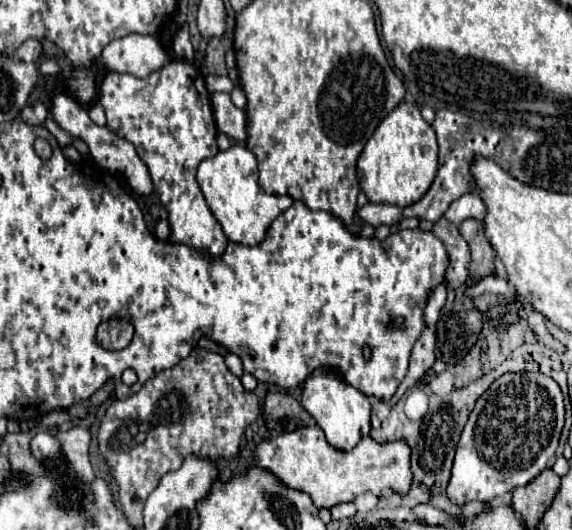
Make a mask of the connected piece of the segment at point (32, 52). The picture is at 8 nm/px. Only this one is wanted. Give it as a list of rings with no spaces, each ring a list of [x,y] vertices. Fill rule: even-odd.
[[[27,40],[17,48],[17,58],[25,62],[35,62],[41,58],[41,44],[37,40]]]

